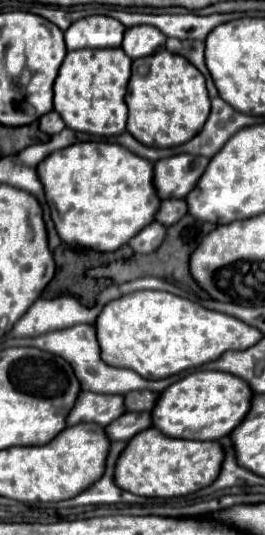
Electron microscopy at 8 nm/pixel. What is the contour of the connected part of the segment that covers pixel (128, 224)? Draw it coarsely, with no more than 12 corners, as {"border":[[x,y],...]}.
{"border":[[74,143],[36,167],[60,239],[116,251],[154,221],[152,163]]}

